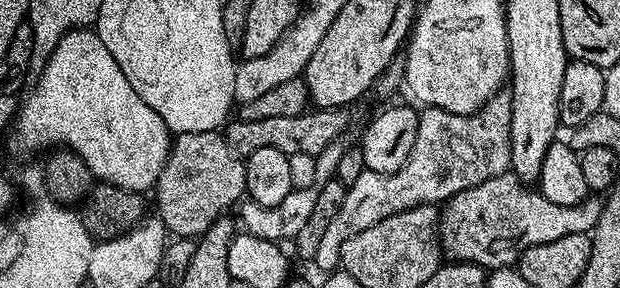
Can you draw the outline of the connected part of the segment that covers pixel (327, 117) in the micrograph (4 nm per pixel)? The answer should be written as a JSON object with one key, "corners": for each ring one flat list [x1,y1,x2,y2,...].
{"corners":[[349,108,340,109,315,109,300,114,299,117,292,115,277,117,276,119,241,119,231,120,225,126,224,136,234,152,245,159,252,151,260,151,260,147,276,147,276,151,284,151,286,154,307,153,317,157,324,147,328,147,334,141,339,140,342,132,350,125]]}

